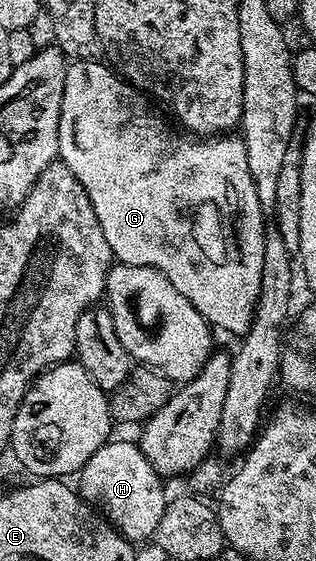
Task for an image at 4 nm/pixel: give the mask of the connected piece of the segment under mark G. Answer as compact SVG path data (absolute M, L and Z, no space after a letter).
M104 60L73 61L65 70L63 83L63 107L59 115L59 160L71 171L71 175L75 175L79 183L83 183L91 199L91 207L95 207L99 227L103 227L103 235L118 262L153 266L171 281L172 286L180 294L187 297L187 302L191 303L191 306L199 311L211 326L226 329L229 333L237 333L236 335L244 335L249 332L249 325L253 322L255 302L261 290L267 224L259 207L259 195L255 195L255 183L251 179L251 171L247 171L247 147L237 135L218 135L208 139L169 142L169 129L165 126L164 119L149 104L151 101L146 94L130 85Z

